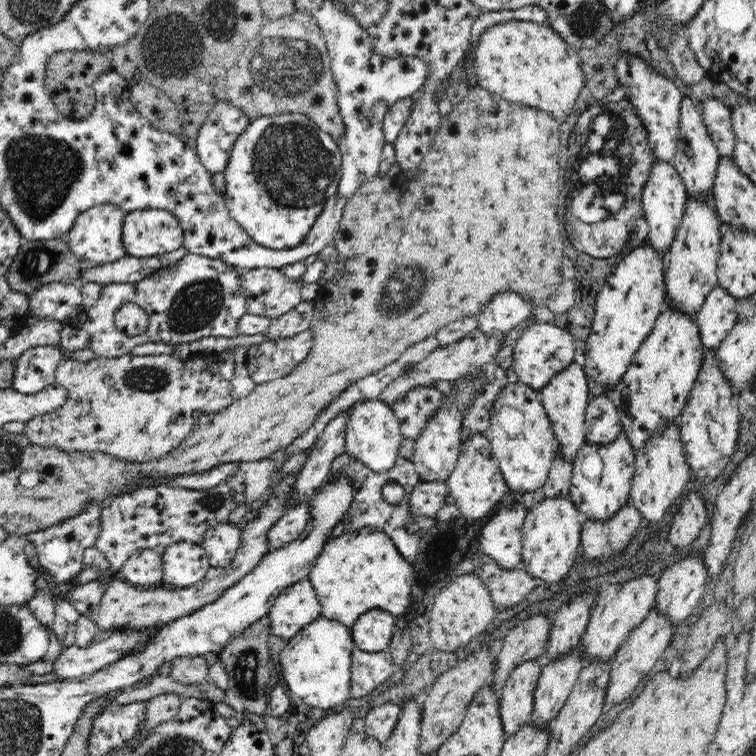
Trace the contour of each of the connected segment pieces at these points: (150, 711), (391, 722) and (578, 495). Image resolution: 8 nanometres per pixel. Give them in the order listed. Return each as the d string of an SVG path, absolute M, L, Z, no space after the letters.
M174 692L158 694L149 699L144 733L156 729L163 722L173 720L178 715L182 700L182 696Z
M392 702L374 707L368 711L364 732L382 744L390 740L392 732L396 730L396 723L400 720L400 716L400 706Z
M623 432L610 444L595 445L586 442L579 450L579 455L573 462L568 497L586 519L607 521L624 505L630 503L629 492L635 472L635 453Z

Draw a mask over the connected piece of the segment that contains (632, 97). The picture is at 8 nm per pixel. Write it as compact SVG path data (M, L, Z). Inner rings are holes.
M636 55L621 59L616 56L612 67L615 69L618 86L628 88L628 99L634 105L639 119L644 123L649 147L652 149L656 161L670 163L671 160L674 160L677 151L682 93L673 81L654 72L654 69L650 69L644 59Z

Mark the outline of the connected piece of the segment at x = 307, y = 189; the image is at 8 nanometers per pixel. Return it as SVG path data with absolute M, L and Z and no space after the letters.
M286 113L252 119L234 143L223 172L225 205L257 244L273 250L300 246L328 196L337 191L341 158L336 140L306 115Z

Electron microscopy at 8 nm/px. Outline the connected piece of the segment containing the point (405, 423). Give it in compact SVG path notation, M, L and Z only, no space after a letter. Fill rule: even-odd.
M420 387L397 400L391 407L398 419L403 438L415 441L427 425L428 419L438 412L444 398L445 395L435 387Z

